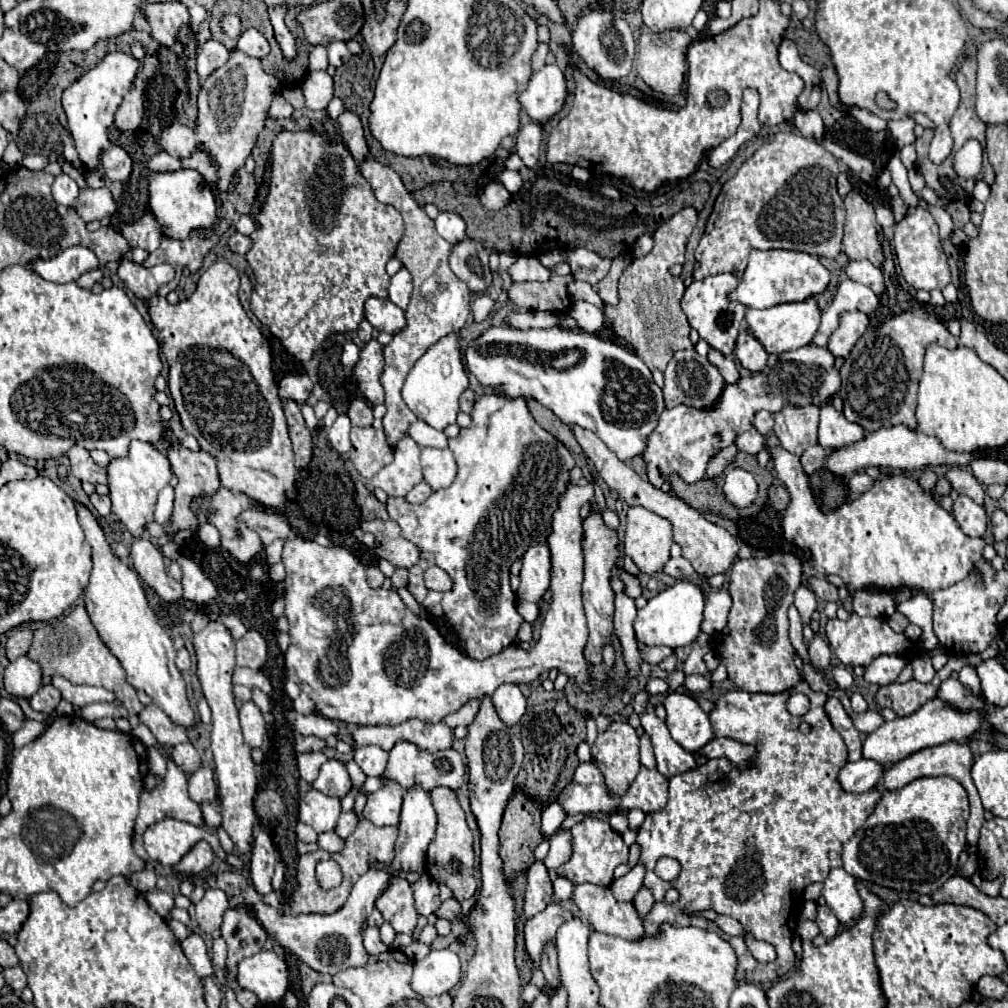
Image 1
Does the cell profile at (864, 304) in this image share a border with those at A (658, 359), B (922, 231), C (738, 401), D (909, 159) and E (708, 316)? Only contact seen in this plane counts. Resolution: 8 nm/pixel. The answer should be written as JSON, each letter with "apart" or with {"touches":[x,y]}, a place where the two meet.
{"A":"apart","B":"apart","C":{"touches":[818,346]},"D":"apart","E":"apart"}

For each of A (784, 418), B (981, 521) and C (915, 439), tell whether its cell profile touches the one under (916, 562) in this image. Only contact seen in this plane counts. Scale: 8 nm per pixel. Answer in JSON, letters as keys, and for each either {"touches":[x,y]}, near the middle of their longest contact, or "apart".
{"A":{"touches":[789,452]},"B":{"touches":[962,529]},"C":{"touches":[905,470]}}

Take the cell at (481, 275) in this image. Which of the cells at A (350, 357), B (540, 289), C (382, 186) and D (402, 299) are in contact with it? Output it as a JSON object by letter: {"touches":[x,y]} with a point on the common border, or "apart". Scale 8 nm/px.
{"A":"apart","B":"apart","C":{"touches":[455,273]},"D":"apart"}

